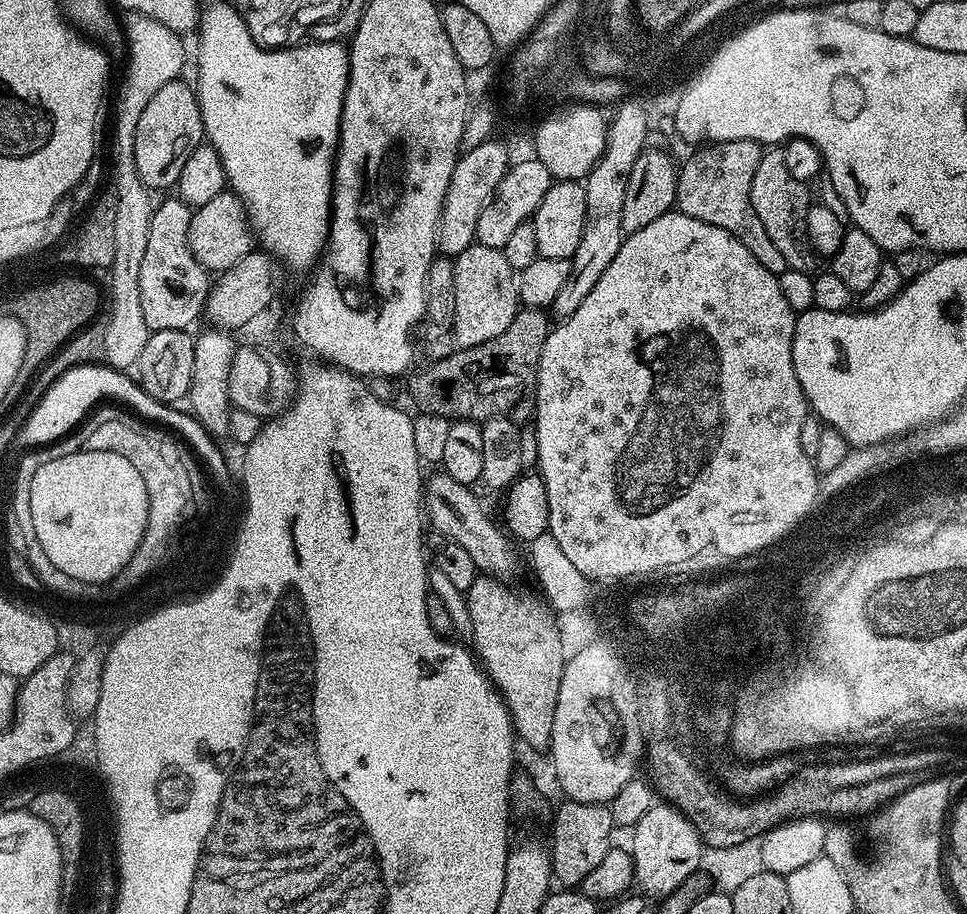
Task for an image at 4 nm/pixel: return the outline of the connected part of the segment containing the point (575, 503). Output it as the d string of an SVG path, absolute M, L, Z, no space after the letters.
M673 210L662 214L662 218L654 218L650 226L642 226L642 230L629 232L625 235L624 241L620 243L618 254L614 254L614 262L606 266L606 274L598 278L594 290L586 294L582 301L582 306L574 310L574 314L563 317L559 321L560 325L553 327L549 331L546 342L542 346L540 355L540 365L536 371L536 390L534 393L534 416L536 412L536 445L538 454L534 464L538 466L538 474L543 478L546 486L546 498L550 502L550 518L548 519L548 533L558 541L558 546L570 558L571 571L576 573L580 568L584 568L583 579L588 582L623 582L632 573L652 572L652 568L664 568L664 564L676 564L676 560L688 560L692 552L700 552L704 544L716 544L720 552L728 552L728 556L734 556L738 562L743 561L746 556L752 556L755 552L771 549L779 545L789 534L795 533L809 519L808 511L815 506L818 501L817 479L818 473L813 464L813 457L802 454L802 422L810 415L808 399L804 397L802 386L798 382L798 374L794 374L794 326L796 325L797 313L792 311L790 302L786 302L786 297L782 294L780 277L774 275L734 234L722 230L718 226L710 226L710 222L702 222L698 218L690 218L682 214L679 210Z

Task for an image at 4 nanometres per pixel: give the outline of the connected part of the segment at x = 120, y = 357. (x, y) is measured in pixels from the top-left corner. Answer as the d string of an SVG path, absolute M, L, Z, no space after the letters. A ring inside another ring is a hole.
M135 14L127 17L128 21L123 21L122 28L126 33L126 44L128 40L128 73L124 76L124 85L120 88L120 97L116 100L116 196L114 195L114 203L116 206L116 213L114 214L114 258L110 265L112 271L112 317L103 325L106 330L106 350L104 351L104 360L107 367L118 368L121 370L131 369L138 362L138 358L142 354L142 346L146 346L148 337L150 335L146 322L142 318L142 290L138 286L138 273L142 270L142 258L146 254L146 238L150 238L150 218L152 217L152 210L154 207L154 200L151 200L150 189L147 188L142 181L136 169L134 162L134 130L138 126L138 118L142 118L142 110L146 110L146 105L150 103L150 98L154 98L154 94L158 94L158 90L162 90L162 86L169 84L171 80L181 79L182 73L180 71L184 68L184 43L185 41L176 33L166 30L166 26L162 26L162 22L158 22L154 18L146 18L145 16L137 16Z

